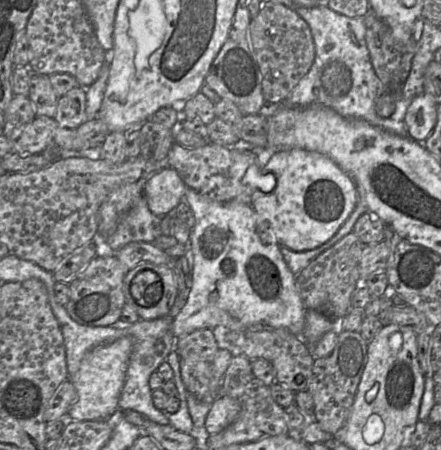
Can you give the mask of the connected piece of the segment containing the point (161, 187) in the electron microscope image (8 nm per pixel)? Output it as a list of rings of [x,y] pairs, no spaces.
[[[166,167],[143,182],[144,197],[150,211],[163,217],[184,200],[187,186],[172,167]]]

